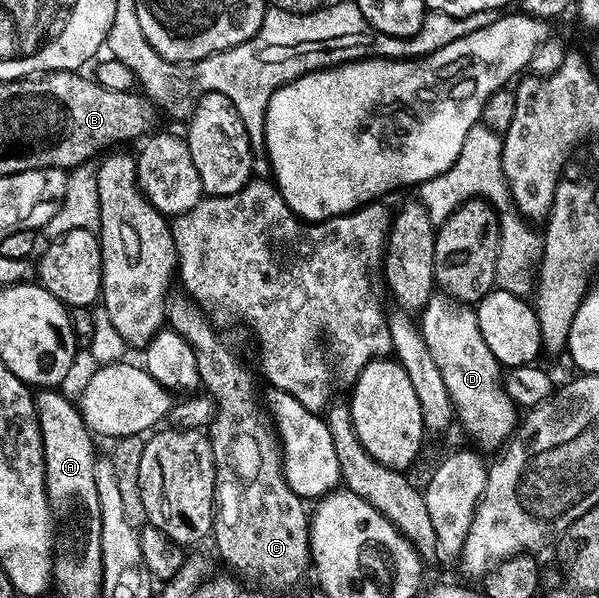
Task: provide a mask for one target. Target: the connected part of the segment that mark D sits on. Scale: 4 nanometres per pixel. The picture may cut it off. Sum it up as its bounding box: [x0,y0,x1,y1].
[422,293,522,452]

